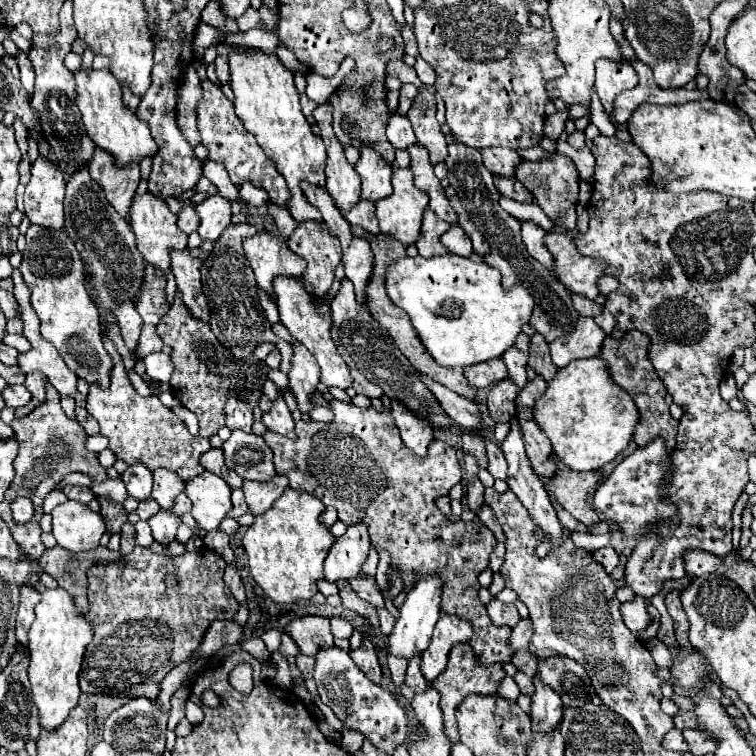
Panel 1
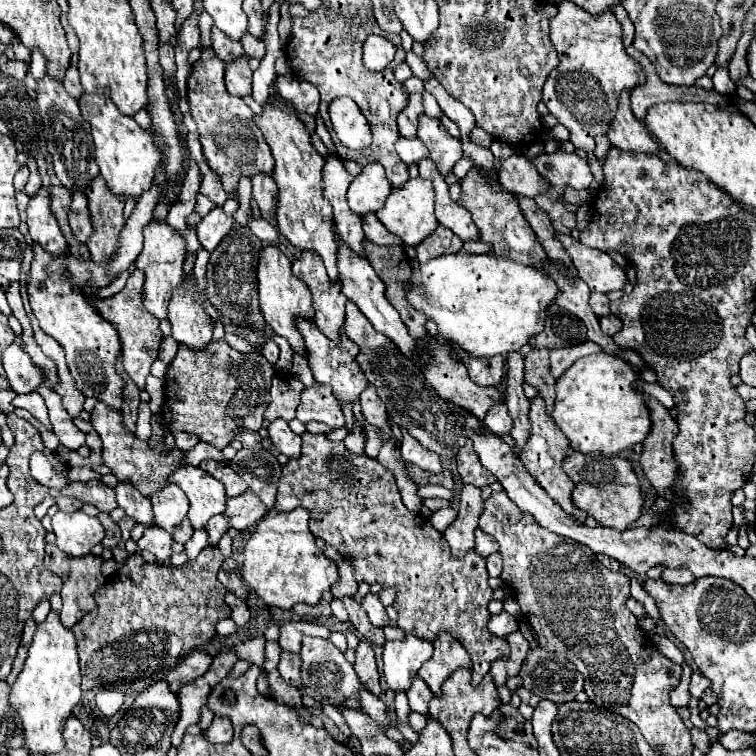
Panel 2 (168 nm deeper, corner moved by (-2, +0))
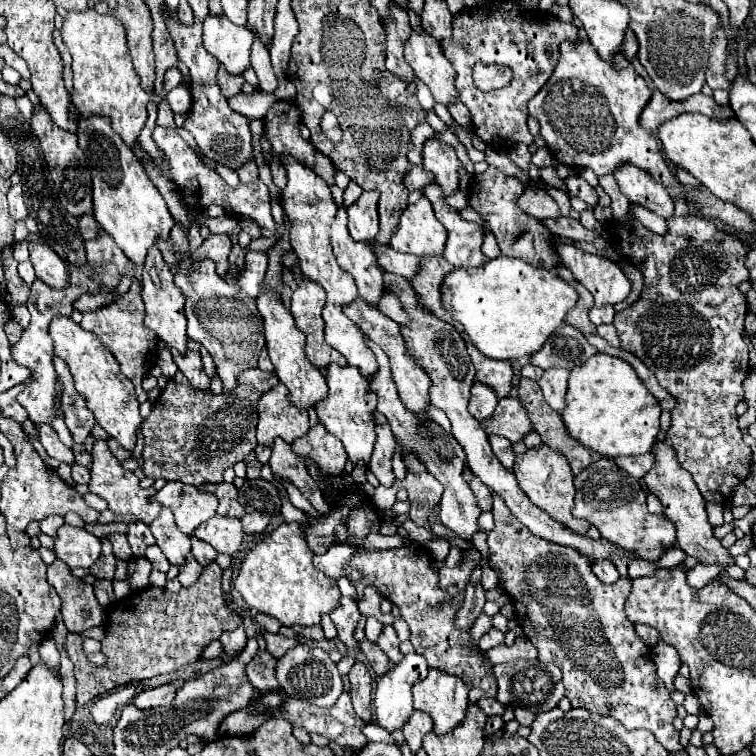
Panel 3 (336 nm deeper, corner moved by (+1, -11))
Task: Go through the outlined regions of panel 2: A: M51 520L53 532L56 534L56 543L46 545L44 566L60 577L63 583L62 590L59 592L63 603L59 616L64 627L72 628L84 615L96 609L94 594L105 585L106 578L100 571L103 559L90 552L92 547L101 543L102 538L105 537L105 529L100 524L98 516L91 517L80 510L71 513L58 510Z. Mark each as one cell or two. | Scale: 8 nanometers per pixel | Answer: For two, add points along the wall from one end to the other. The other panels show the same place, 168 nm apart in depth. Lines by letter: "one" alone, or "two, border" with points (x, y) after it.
A: two, border (54, 544), (70, 556), (79, 557), (90, 554)

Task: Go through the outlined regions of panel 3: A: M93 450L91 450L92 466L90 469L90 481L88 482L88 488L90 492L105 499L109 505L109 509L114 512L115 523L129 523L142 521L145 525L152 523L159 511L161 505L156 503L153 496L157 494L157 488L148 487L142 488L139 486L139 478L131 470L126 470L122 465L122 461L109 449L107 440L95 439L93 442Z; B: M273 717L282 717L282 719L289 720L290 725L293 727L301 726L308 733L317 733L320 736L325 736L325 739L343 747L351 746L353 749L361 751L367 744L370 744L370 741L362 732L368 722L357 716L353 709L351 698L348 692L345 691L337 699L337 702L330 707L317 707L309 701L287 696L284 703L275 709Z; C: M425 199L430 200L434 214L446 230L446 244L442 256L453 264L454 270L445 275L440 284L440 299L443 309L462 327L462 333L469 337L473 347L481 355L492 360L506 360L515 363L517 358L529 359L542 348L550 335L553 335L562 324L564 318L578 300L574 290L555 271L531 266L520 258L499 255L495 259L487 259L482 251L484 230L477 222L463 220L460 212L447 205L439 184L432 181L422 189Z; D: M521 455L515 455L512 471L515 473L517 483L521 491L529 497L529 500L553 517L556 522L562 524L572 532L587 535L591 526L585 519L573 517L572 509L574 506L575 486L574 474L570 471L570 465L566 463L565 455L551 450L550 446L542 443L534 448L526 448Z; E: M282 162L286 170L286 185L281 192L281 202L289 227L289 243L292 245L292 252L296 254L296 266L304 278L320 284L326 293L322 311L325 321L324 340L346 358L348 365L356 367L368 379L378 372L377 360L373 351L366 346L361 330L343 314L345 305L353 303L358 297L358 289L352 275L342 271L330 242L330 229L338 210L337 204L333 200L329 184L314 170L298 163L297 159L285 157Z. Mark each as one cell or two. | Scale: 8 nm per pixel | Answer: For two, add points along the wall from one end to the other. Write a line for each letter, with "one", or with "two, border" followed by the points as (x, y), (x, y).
A: one
B: one
C: two, border (487, 259), (480, 266), (454, 268)
D: one
E: one

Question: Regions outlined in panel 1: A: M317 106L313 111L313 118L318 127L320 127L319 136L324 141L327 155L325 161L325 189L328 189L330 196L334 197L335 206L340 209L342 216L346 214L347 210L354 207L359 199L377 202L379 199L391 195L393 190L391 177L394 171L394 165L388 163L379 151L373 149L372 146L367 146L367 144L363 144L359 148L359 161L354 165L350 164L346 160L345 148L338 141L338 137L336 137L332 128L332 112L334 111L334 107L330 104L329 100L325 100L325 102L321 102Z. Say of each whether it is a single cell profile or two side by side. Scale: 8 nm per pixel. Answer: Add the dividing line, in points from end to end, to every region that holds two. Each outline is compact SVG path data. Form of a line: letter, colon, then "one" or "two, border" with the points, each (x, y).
A: two, border (354, 165), (354, 170), (360, 180), (360, 198)

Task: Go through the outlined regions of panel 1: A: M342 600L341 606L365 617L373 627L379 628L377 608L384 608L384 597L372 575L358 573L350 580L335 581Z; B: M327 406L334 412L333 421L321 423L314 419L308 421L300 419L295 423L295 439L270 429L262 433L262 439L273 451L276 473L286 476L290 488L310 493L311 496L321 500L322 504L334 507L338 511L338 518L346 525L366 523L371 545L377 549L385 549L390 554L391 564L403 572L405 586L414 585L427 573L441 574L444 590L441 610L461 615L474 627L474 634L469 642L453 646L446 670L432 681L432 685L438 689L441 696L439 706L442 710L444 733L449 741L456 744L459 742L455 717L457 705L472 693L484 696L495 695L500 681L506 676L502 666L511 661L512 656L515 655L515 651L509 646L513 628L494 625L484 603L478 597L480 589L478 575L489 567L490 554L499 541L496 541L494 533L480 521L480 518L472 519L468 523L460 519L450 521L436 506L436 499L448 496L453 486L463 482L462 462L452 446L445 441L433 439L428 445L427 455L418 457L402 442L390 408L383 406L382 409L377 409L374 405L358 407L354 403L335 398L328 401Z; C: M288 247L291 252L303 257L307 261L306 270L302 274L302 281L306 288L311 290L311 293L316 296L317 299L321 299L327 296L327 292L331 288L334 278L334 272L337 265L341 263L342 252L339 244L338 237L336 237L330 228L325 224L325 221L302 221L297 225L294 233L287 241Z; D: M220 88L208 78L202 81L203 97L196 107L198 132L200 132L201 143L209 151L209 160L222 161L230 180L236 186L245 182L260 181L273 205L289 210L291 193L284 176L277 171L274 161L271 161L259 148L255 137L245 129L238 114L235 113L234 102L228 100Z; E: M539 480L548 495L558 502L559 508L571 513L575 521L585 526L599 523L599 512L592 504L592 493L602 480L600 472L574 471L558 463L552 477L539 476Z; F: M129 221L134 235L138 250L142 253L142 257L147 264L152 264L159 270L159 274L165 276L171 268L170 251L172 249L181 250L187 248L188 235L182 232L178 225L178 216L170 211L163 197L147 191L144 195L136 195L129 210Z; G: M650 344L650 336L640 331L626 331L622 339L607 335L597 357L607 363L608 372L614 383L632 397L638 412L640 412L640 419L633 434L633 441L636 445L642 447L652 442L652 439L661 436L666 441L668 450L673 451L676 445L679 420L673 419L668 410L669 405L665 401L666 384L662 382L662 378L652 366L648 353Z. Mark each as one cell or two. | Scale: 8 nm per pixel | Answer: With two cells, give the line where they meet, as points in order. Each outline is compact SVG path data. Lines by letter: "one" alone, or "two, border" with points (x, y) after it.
A: two, border (349, 580), (349, 585), (361, 598), (377, 607)
B: two, border (469, 642), (469, 646), (479, 662), (491, 664), (501, 661), (503, 663)
C: one
D: one
E: one
F: one
G: one

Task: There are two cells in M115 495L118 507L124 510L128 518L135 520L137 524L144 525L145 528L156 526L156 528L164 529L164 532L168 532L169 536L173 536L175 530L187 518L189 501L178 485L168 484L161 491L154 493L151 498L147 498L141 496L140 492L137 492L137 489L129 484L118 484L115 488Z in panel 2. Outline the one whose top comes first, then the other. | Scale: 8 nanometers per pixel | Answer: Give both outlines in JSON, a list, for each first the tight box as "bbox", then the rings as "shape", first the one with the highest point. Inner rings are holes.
[{"bbox":[115,484,154,528],"shape":[[[118,484],[115,488],[116,502],[120,509],[131,520],[145,528],[154,526],[153,511],[150,498],[141,496],[137,489],[129,484]]]},{"bbox":[151,484,189,536],"shape":[[[168,484],[151,496],[154,526],[173,536],[183,524],[189,510],[189,501],[178,485]]]}]

